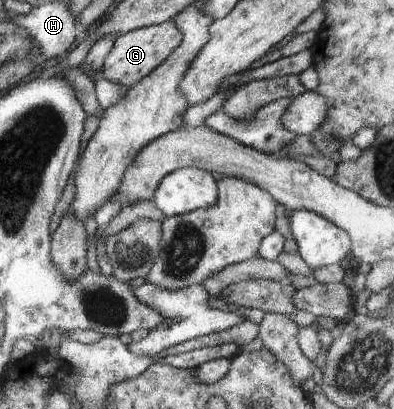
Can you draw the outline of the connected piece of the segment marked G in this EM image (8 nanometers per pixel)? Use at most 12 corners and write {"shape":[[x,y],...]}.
{"shape":[[173,20],[117,36],[104,77],[134,86],[173,54]]}

